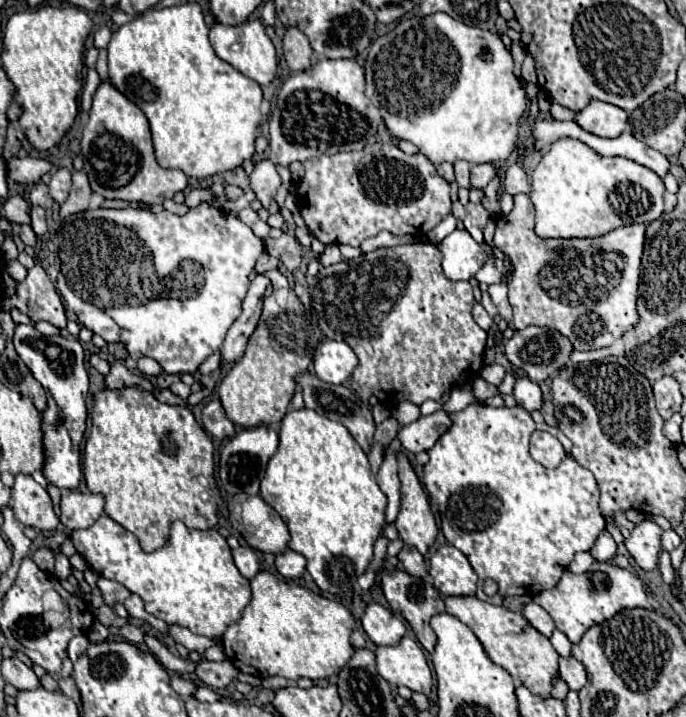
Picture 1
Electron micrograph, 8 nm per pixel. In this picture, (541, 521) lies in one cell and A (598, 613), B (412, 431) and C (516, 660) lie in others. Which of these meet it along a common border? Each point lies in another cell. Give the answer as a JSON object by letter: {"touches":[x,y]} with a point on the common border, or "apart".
{"A":{"touches":[552,587]},"B":{"touches":[442,433]},"C":{"touches":[486,601]}}

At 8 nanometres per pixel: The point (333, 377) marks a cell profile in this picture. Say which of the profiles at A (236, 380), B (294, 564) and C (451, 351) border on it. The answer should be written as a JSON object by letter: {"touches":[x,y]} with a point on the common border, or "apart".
{"A":{"touches":[315,352]},"B":"apart","C":{"touches":[352,350]}}

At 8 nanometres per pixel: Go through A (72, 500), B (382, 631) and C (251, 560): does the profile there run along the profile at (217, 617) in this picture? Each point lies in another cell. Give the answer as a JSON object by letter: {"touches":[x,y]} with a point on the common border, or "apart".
{"A":{"touches":[90,525]},"B":"apart","C":{"touches":[237,568]}}

